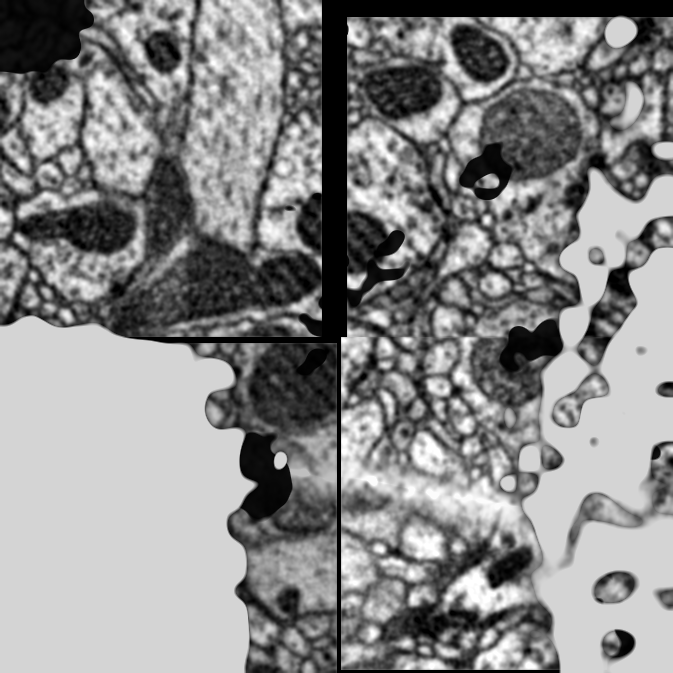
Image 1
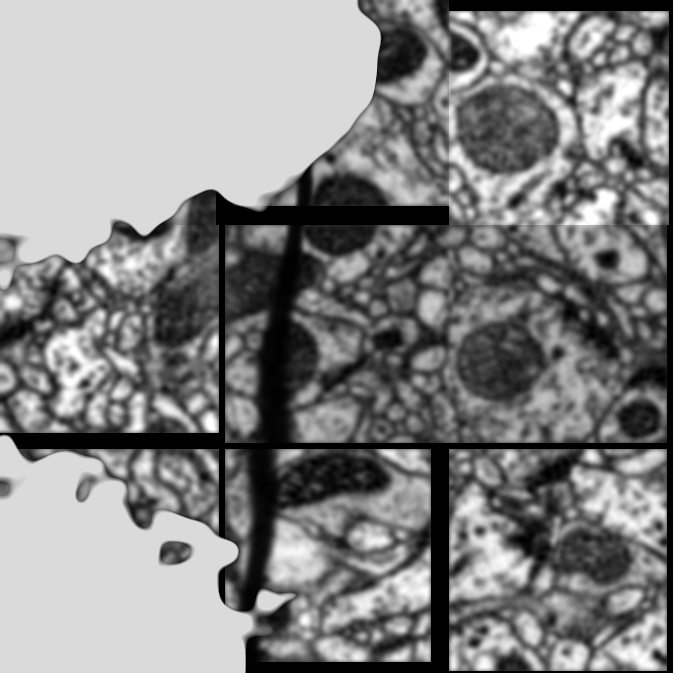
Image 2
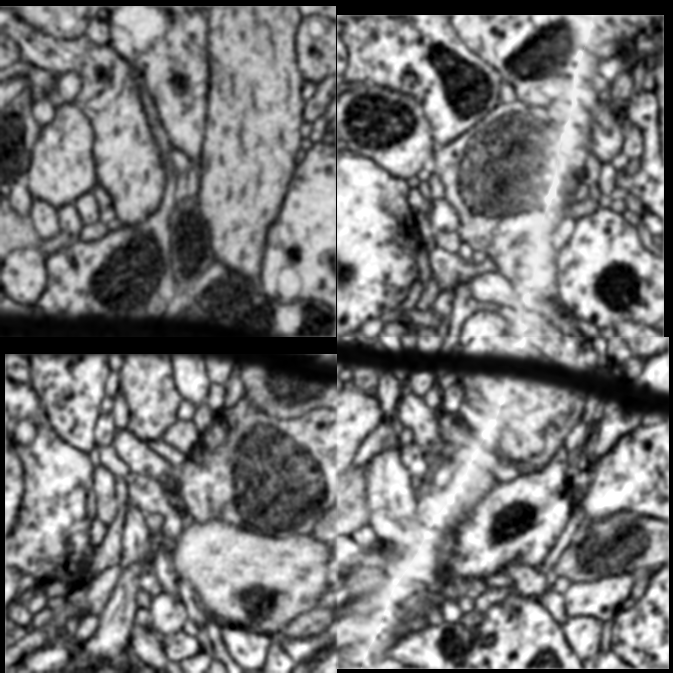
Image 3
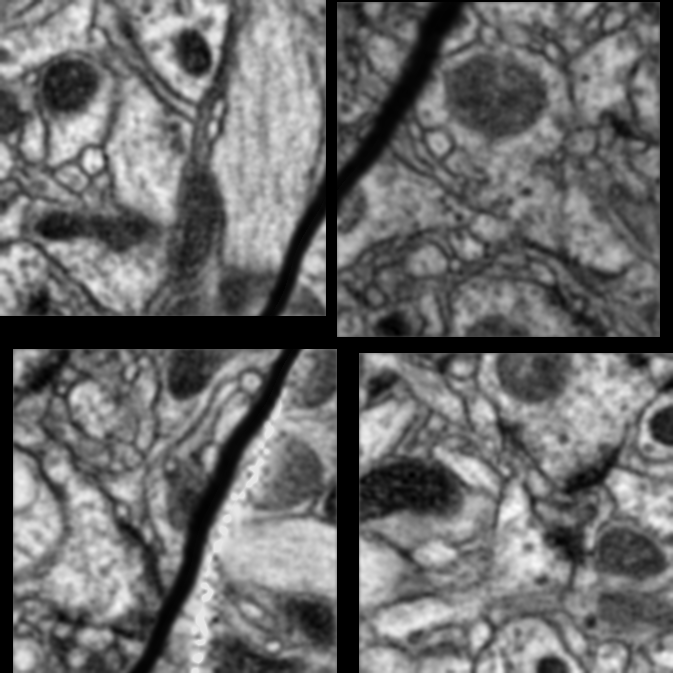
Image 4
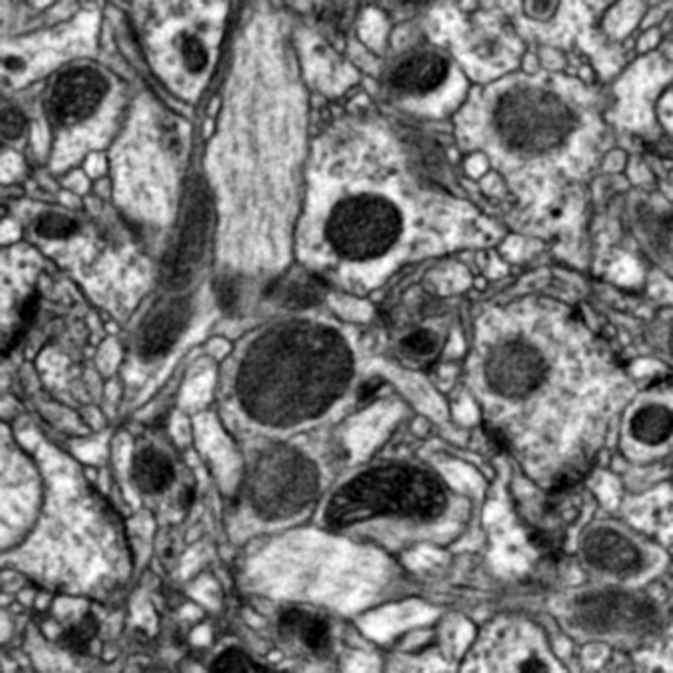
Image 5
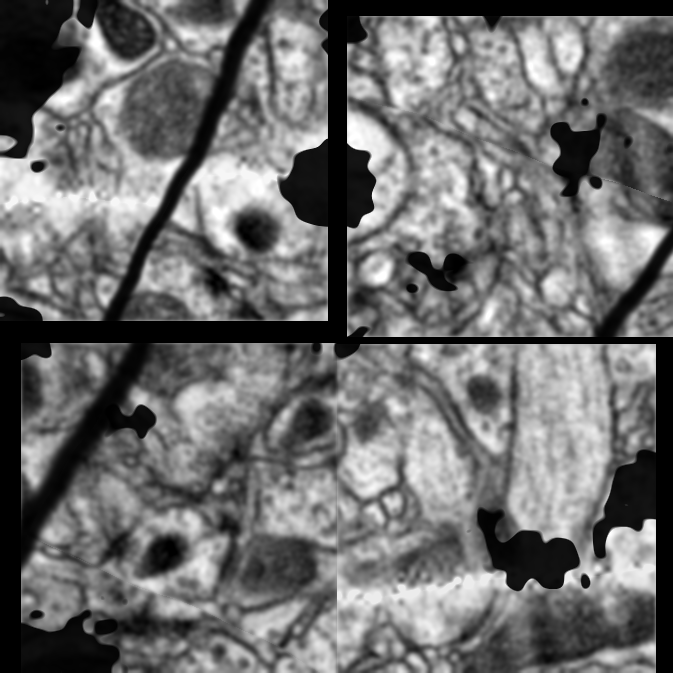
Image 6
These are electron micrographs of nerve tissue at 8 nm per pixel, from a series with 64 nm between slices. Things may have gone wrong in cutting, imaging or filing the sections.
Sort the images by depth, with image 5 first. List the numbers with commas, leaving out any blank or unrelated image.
5, 4, 2, 1, 6, 3

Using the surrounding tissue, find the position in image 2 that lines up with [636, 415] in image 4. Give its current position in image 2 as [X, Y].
[602, 408]

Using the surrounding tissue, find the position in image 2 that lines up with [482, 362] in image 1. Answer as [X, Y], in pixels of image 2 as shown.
[467, 361]

